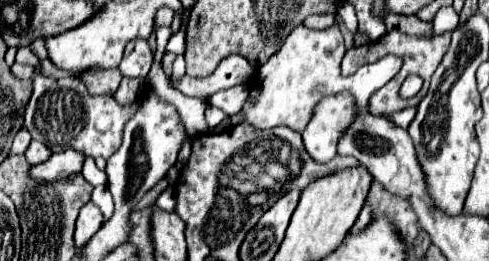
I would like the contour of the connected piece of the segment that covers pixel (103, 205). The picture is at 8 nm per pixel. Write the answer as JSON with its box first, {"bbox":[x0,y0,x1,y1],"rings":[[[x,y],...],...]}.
{"bbox":[91,185,113,219],"rings":[[[105,185],[93,189],[93,197],[91,197],[91,201],[93,201],[101,211],[103,211],[105,219],[111,217],[111,213],[113,213],[113,199],[111,199],[111,193],[107,191]]]}

